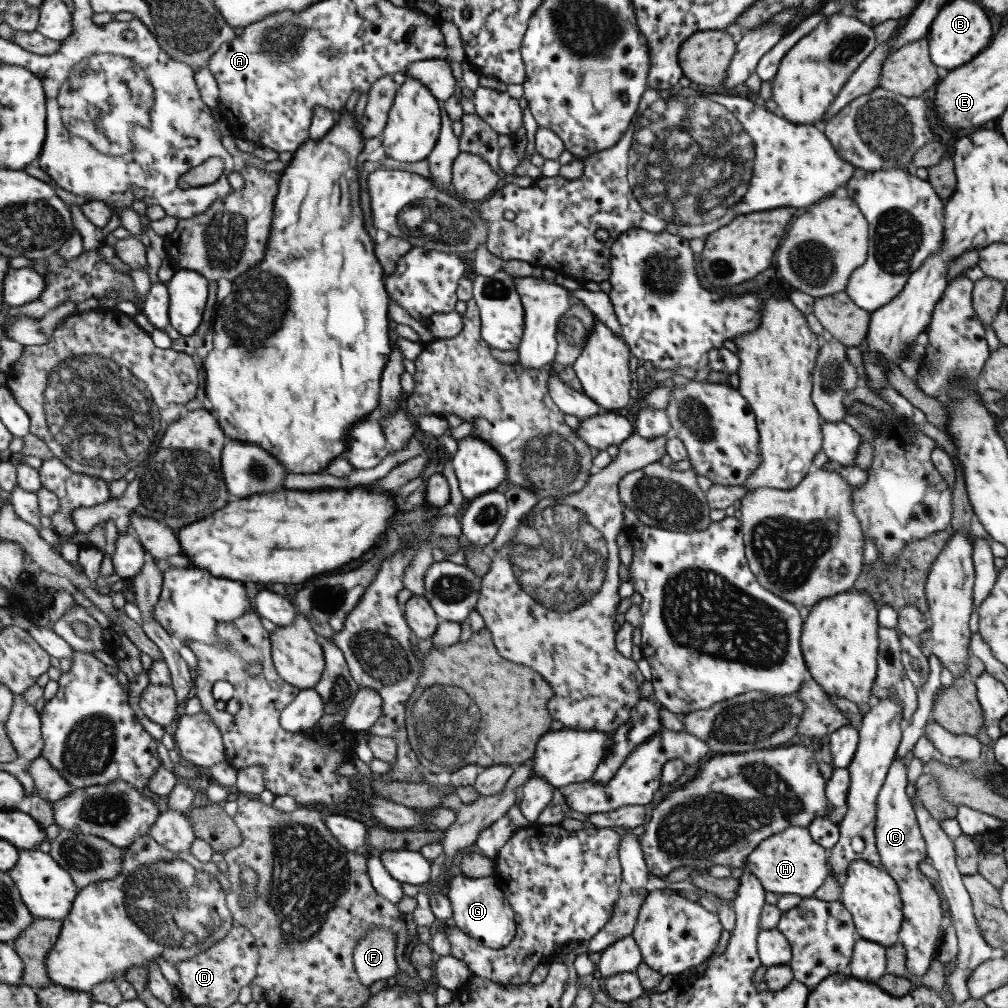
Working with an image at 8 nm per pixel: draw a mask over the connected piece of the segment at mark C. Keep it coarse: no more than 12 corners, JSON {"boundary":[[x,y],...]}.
{"boundary":[[894,757],[875,804],[875,849],[901,900],[904,968],[923,976],[941,942],[939,897]]}

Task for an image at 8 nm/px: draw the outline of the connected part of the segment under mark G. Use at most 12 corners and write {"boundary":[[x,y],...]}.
{"boundary":[[492,875],[446,880],[451,920],[487,948],[509,944],[514,913]]}

